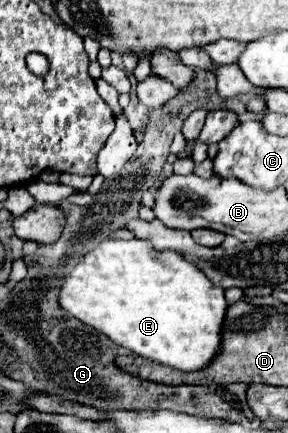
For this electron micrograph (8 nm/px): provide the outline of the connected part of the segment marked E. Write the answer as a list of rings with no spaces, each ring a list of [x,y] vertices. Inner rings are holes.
[[[106,239],[80,257],[62,281],[58,303],[68,315],[104,333],[116,345],[180,371],[202,369],[216,355],[216,349],[220,349],[220,325],[228,307],[224,289],[216,289],[196,265],[184,261],[178,253],[156,251],[142,239]]]

